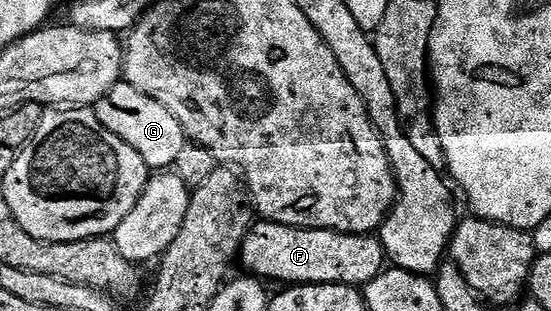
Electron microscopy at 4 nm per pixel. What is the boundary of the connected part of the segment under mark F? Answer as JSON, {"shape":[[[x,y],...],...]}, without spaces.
{"shape":[[[256,220],[245,235],[241,260],[248,274],[260,279],[296,285],[368,285],[385,268],[385,254],[378,236],[338,233],[332,229],[302,229],[276,221]]]}

